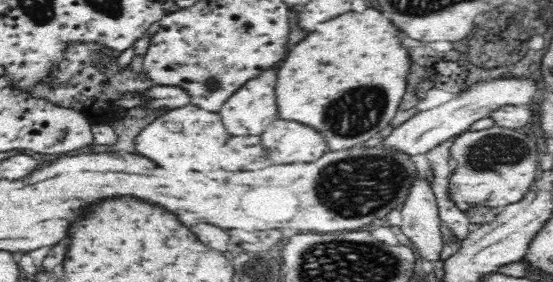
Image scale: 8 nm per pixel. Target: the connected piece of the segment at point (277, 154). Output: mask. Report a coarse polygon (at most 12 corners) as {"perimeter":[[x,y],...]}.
{"perimeter":[[284,119],[260,136],[271,163],[316,161],[316,129]]}

